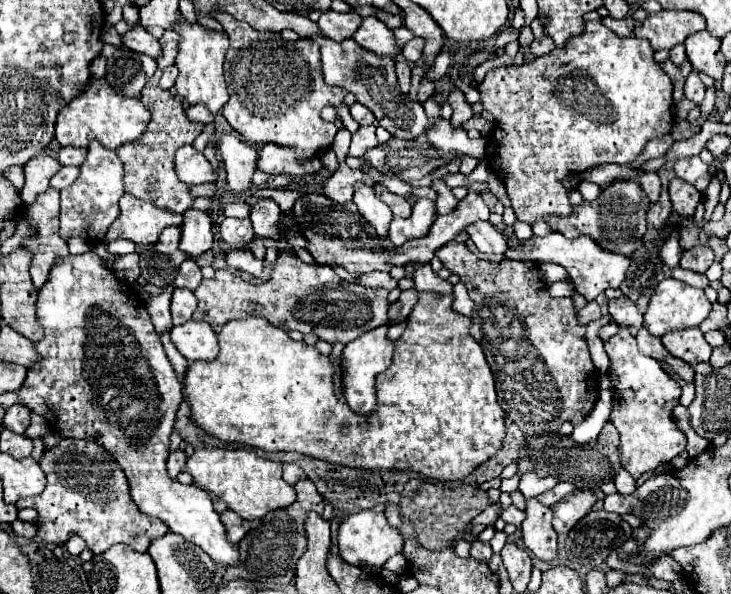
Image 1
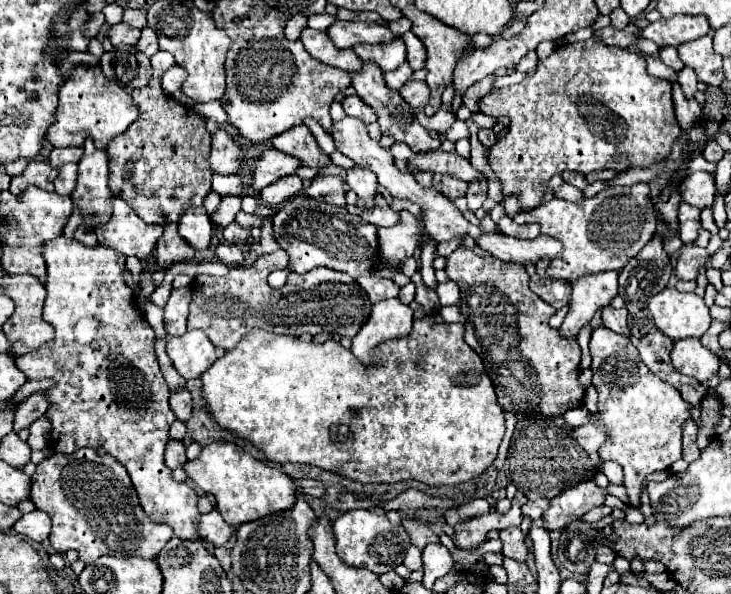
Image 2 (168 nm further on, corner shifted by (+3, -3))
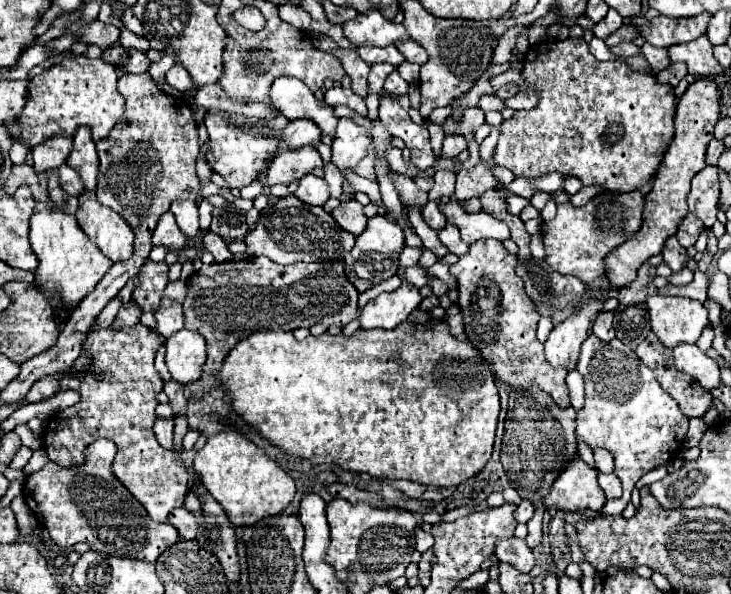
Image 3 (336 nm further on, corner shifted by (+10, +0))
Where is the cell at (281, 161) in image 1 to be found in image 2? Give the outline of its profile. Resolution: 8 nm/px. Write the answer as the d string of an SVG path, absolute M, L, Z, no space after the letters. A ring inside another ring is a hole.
M296 125L296 129L288 129L280 133L280 137L272 139L272 145L278 151L296 157L306 167L330 165L330 157L318 147L316 137L310 133L306 125Z

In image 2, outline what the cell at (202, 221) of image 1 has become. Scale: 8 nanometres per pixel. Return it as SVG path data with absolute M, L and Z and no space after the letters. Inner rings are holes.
M204 207L186 209L180 217L178 231L196 251L206 249L210 245L210 237L212 237L212 223L210 223L206 209Z

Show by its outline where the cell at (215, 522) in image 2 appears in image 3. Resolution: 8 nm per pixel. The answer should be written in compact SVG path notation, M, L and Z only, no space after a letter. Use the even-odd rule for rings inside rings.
M185 508L173 510L173 514L169 514L169 524L173 524L177 528L177 532L183 540L195 540L199 534L199 526L201 526L199 518Z

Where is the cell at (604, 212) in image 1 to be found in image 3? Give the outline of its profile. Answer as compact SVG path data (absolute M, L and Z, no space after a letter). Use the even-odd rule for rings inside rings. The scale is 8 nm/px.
M603 190L585 206L575 208L571 202L557 206L557 216L541 226L541 238L547 250L545 262L559 274L571 274L585 284L605 274L605 258L623 242L631 240L643 224L645 198L639 190L611 192Z

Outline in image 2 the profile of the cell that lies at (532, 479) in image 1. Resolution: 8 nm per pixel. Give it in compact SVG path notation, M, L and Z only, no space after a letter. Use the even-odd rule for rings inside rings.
M518 491L512 499L512 507L508 513L496 513L496 511L490 511L490 513L484 513L484 515L476 515L476 517L470 517L462 523L458 523L454 527L454 545L458 549L476 549L480 547L484 541L486 541L486 535L490 531L502 531L502 529L508 529L508 527L520 527L522 523L522 515L520 515L520 507L526 503L526 495L522 491Z

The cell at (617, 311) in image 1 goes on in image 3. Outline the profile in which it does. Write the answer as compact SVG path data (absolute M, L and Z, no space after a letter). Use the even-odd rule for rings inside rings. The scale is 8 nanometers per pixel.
M599 312L597 320L593 322L593 334L605 342L615 338L615 328L613 328L613 312Z

